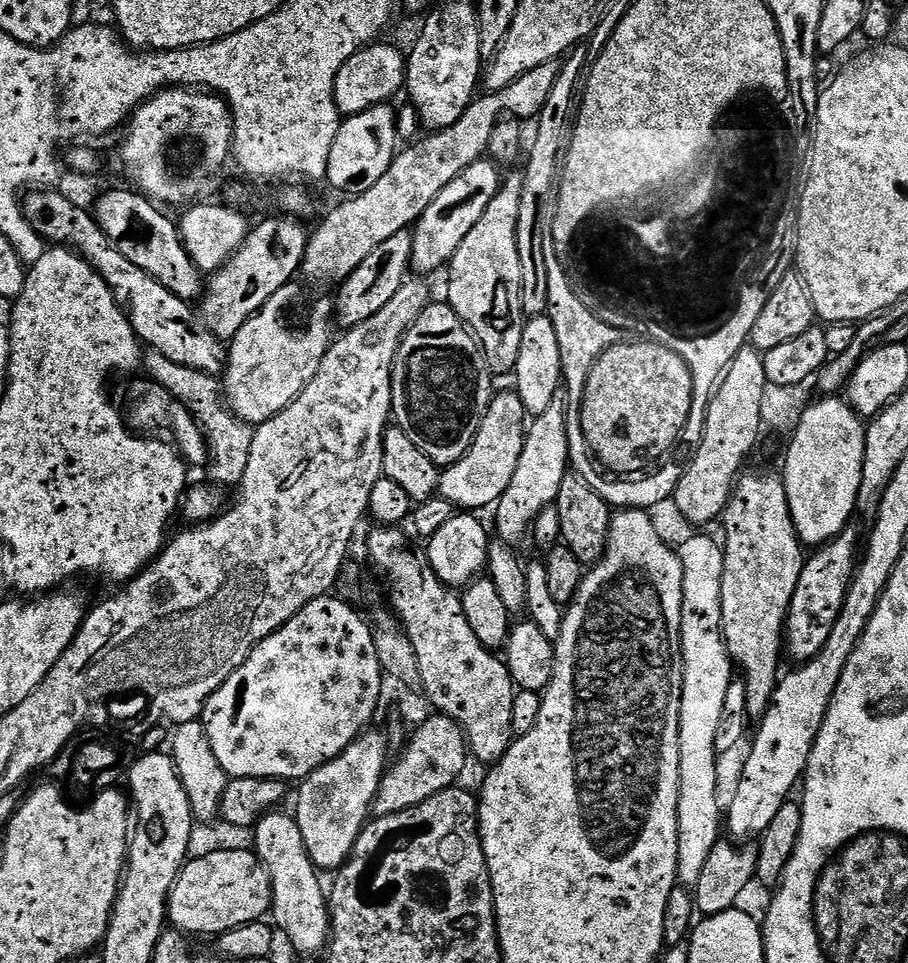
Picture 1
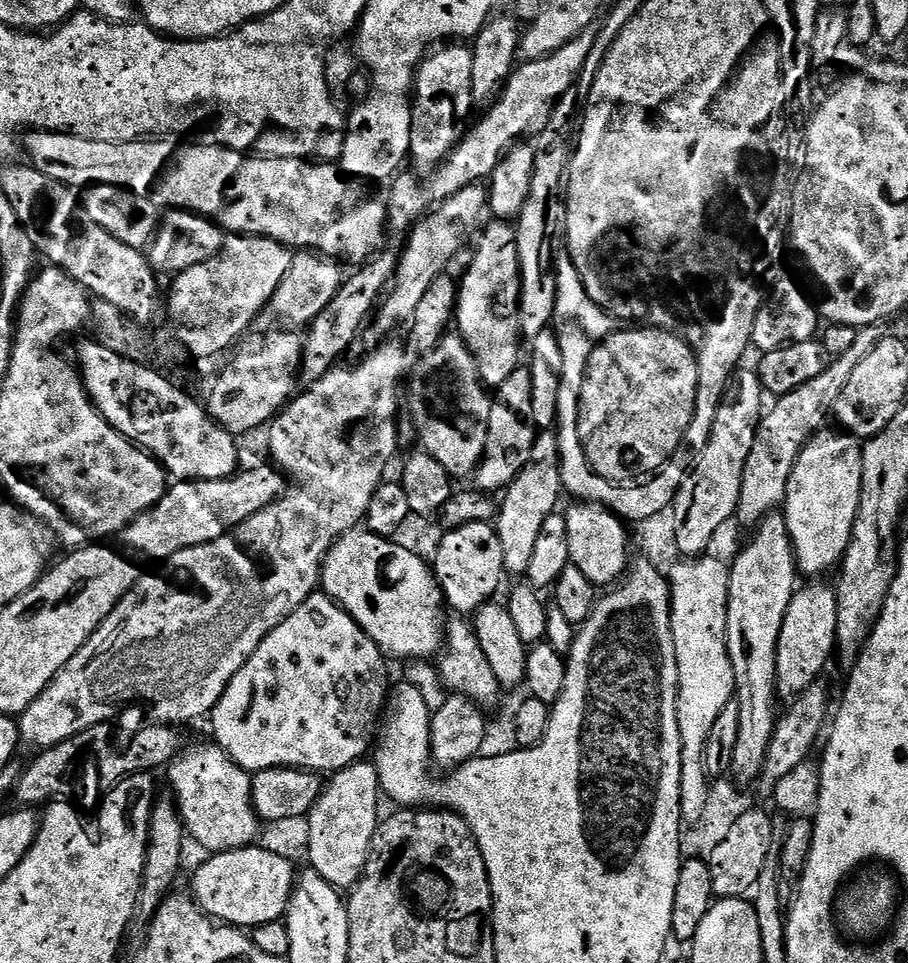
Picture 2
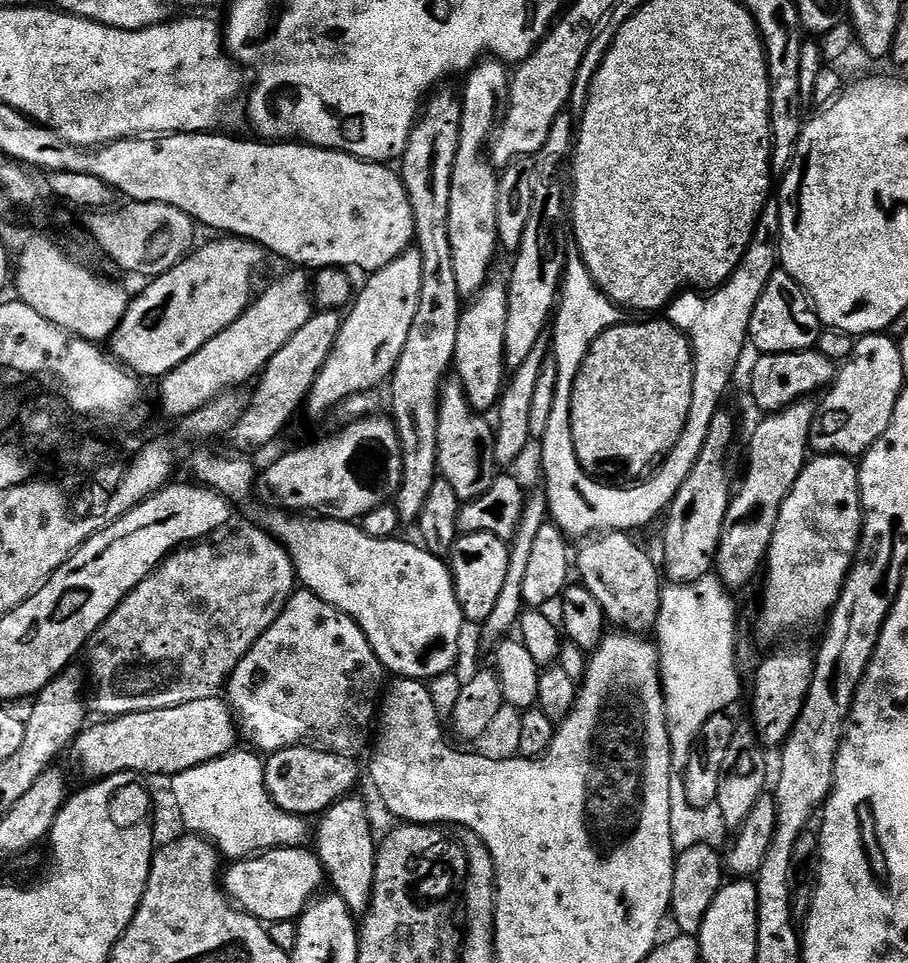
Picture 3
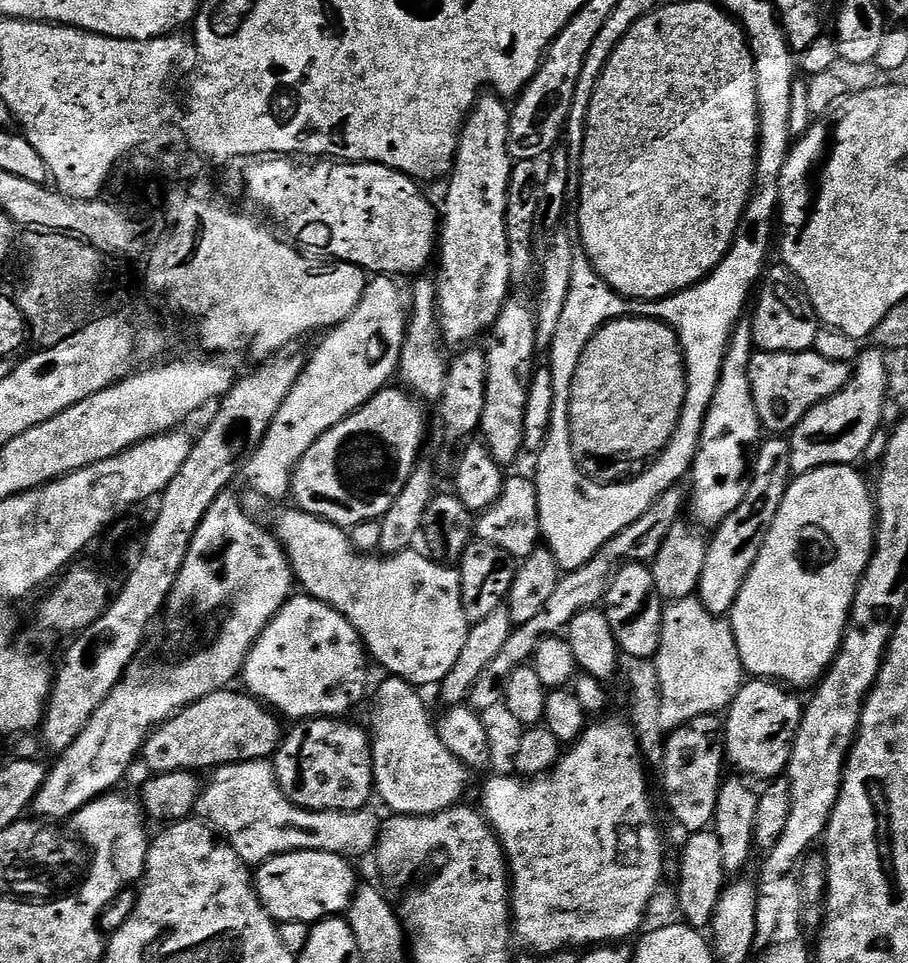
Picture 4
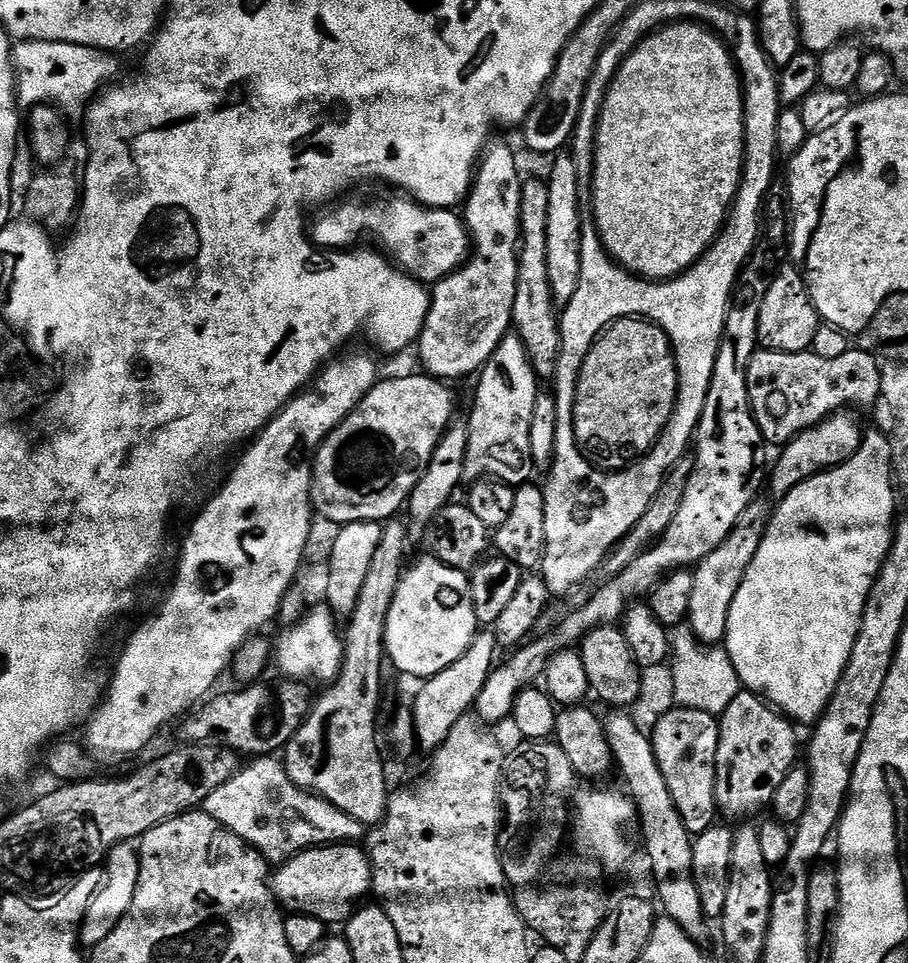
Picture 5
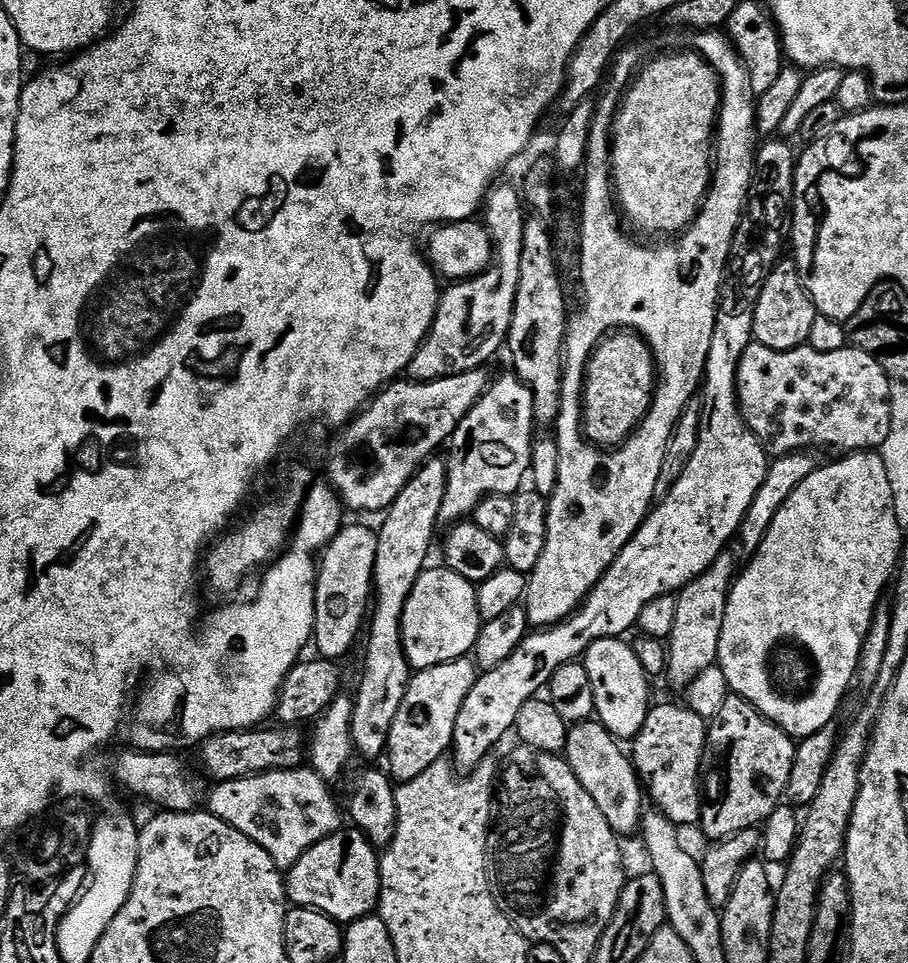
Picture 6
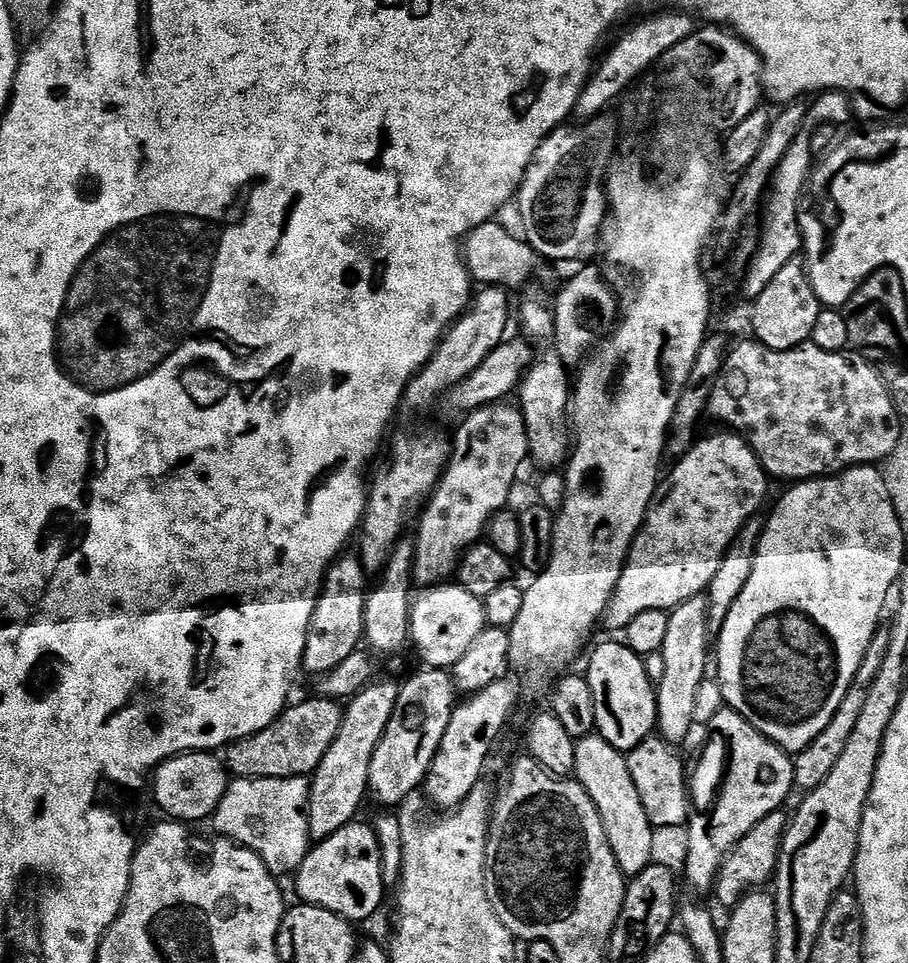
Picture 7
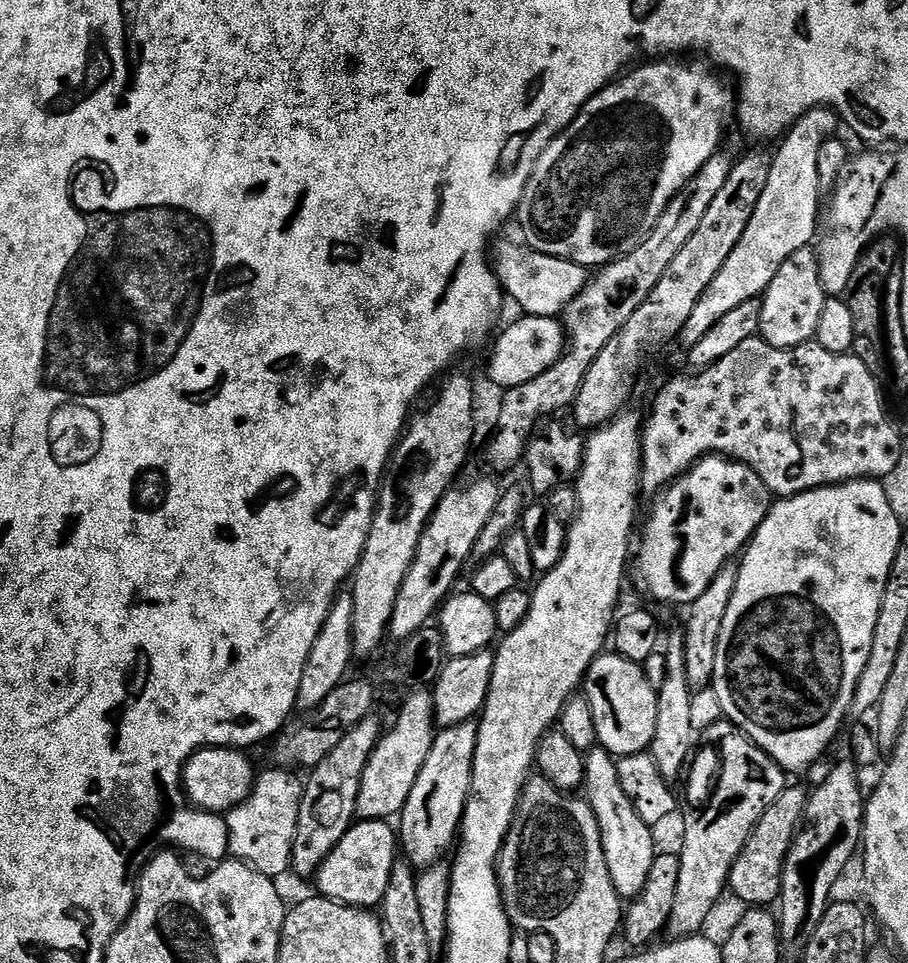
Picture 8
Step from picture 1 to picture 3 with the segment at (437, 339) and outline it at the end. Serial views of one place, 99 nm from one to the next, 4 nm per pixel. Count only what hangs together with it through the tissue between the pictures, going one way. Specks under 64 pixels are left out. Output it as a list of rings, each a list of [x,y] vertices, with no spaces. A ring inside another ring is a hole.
[[[460,383],[443,385],[438,418],[438,472],[442,479],[450,482],[461,502],[476,500],[486,494],[498,475],[494,428],[484,420],[487,419],[470,406]]]

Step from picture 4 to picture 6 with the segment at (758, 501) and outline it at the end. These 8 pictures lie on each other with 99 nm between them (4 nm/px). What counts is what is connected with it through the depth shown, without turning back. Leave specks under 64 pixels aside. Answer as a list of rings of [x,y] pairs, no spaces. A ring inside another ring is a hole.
[[[728,550],[721,552],[720,557],[707,570],[680,589],[676,596],[678,609],[674,618],[674,629],[666,641],[668,650],[666,678],[680,690],[687,689],[702,670],[713,667],[719,659],[725,607],[728,605],[728,594],[738,575],[736,560],[730,553]]]

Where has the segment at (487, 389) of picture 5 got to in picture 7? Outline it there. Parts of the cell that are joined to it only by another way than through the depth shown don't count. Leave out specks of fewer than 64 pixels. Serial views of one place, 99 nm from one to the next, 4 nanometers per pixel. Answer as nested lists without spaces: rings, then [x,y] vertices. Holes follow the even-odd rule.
[[[497,402],[467,413],[456,436],[451,437],[452,453],[448,464],[436,484],[436,489],[423,505],[424,513],[420,516],[420,525],[416,528],[416,536],[414,535],[416,549],[412,559],[412,578],[417,585],[435,586],[445,583],[460,567],[460,557],[464,551],[485,535],[492,516],[509,507],[508,499],[512,496],[516,475],[529,459],[523,414],[519,407],[511,408],[510,405],[508,402]]]

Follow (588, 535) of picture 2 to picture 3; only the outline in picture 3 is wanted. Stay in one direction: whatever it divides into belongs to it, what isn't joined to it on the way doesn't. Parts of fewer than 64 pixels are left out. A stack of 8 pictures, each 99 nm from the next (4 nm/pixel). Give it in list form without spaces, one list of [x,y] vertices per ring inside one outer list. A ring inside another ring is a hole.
[[[609,530],[581,543],[584,545],[580,553],[575,553],[574,568],[584,579],[581,580],[583,587],[598,598],[598,606],[602,606],[609,625],[617,624],[615,627],[625,633],[648,634],[655,629],[660,613],[662,572],[649,553],[628,536],[631,535],[624,530]]]

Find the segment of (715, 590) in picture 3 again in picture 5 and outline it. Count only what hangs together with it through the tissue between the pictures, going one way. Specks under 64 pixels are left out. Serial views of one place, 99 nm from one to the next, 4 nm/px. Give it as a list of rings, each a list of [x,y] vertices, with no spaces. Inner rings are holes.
[[[688,626],[677,627],[671,633],[670,667],[674,680],[673,698],[681,708],[719,714],[742,690],[740,679],[723,647],[699,642]]]

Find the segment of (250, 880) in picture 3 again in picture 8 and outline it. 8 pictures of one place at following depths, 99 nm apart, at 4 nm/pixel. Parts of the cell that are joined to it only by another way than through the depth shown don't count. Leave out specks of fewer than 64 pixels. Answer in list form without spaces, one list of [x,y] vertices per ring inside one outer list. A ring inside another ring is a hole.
[[[360,820],[353,823],[324,865],[314,877],[319,895],[337,900],[352,908],[375,909],[386,894],[386,886],[392,877],[392,867],[398,863],[398,832],[388,820]]]

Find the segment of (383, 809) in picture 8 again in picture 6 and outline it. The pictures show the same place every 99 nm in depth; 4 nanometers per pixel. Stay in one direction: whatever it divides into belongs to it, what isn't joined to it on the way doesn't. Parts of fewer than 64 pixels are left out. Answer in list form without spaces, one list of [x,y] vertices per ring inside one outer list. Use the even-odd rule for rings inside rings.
[[[461,658],[419,669],[409,680],[406,698],[402,698],[402,706],[398,706],[398,714],[394,718],[394,726],[390,726],[386,749],[387,771],[393,781],[403,782],[418,778],[422,770],[445,759],[452,746],[458,710],[462,710],[466,694],[474,690],[477,675],[478,665],[475,659]]]

